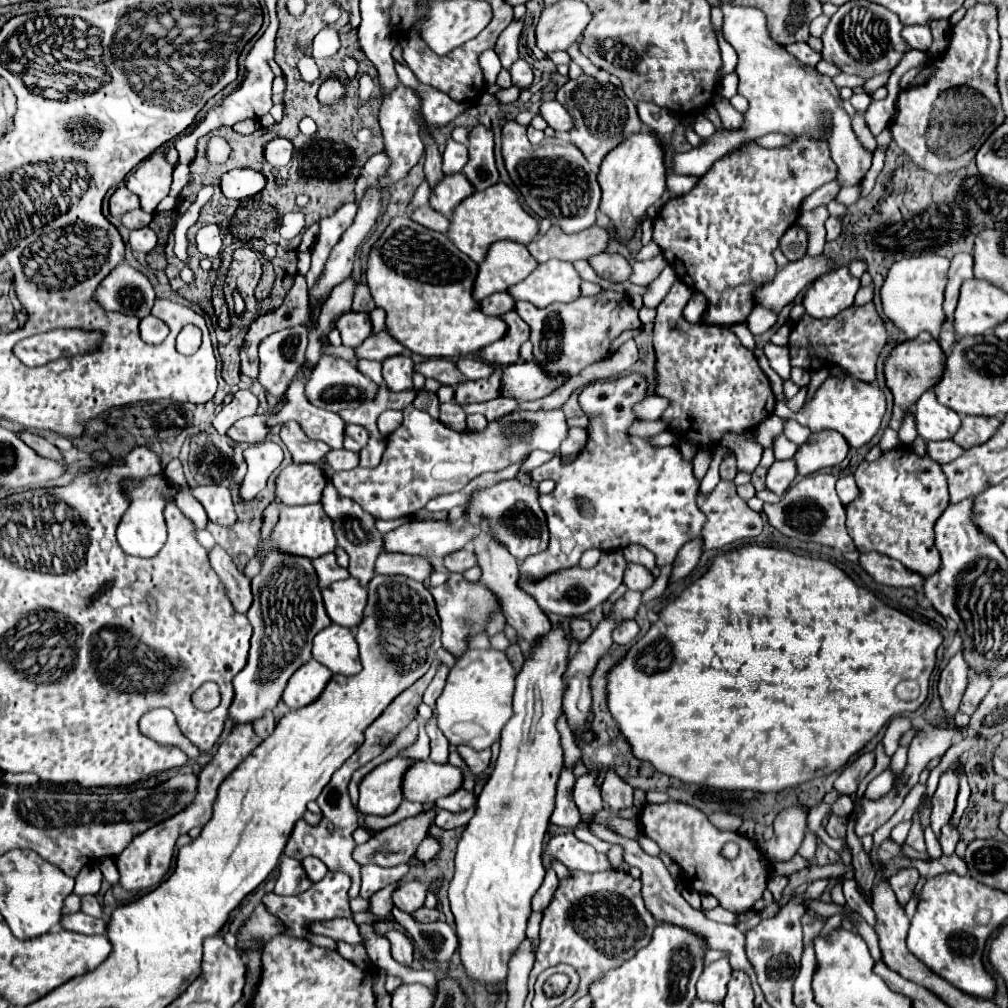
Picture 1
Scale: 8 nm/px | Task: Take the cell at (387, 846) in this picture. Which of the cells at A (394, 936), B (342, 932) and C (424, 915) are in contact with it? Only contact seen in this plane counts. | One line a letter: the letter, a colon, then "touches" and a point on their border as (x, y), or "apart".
A: apart
B: apart
C: apart

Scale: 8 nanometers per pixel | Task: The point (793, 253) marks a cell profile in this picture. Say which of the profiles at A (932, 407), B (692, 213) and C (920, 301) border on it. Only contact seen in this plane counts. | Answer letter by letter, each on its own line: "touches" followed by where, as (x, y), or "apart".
A: apart
B: touches (783, 235)
C: apart

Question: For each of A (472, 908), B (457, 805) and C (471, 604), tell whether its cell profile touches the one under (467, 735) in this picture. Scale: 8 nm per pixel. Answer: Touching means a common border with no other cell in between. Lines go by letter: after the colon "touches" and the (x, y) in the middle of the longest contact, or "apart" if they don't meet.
A: touches (511, 708)
B: apart
C: touches (463, 653)

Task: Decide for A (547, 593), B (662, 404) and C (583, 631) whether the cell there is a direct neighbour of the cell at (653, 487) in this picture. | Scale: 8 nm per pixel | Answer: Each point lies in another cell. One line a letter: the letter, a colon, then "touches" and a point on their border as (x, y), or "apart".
A: touches (547, 575)
B: touches (638, 402)
C: apart

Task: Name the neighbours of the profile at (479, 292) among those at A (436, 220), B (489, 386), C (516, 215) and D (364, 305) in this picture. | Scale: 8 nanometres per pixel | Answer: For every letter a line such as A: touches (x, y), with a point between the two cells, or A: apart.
A: apart
B: apart
C: touches (501, 240)
D: apart

